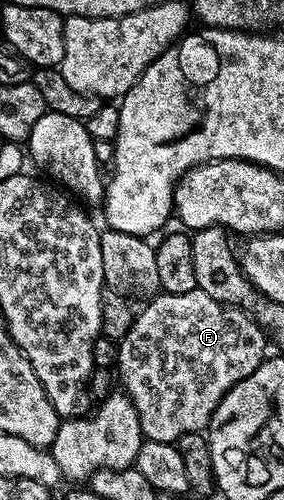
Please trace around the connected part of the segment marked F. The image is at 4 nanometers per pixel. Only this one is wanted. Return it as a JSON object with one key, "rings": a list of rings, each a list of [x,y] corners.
{"rings":[[[198,287],[193,288],[188,294],[168,294],[167,292],[162,292],[154,296],[145,306],[147,308],[143,312],[141,309],[135,315],[132,330],[128,330],[126,337],[118,344],[116,372],[120,377],[121,387],[124,389],[126,395],[132,398],[132,402],[136,406],[136,412],[140,414],[140,426],[142,427],[143,437],[147,440],[172,444],[184,434],[192,434],[193,432],[205,433],[209,429],[210,420],[214,417],[214,411],[220,406],[222,399],[241,380],[253,374],[260,367],[263,360],[267,359],[268,351],[266,352],[266,344],[268,345],[268,336],[263,329],[259,328],[257,320],[247,315],[243,309],[216,302],[216,298],[204,294]]]}

